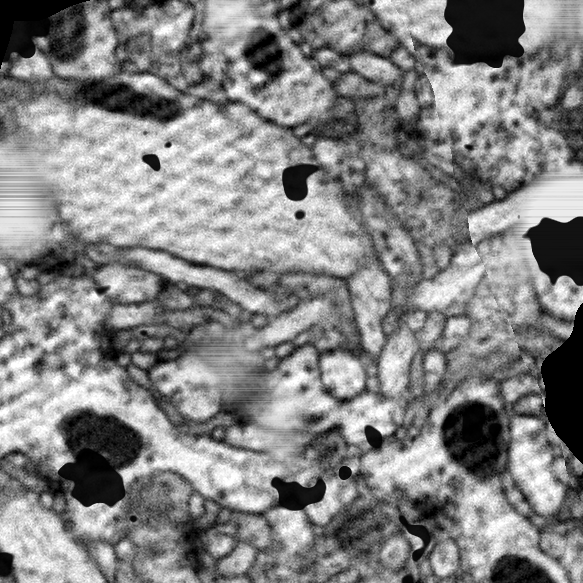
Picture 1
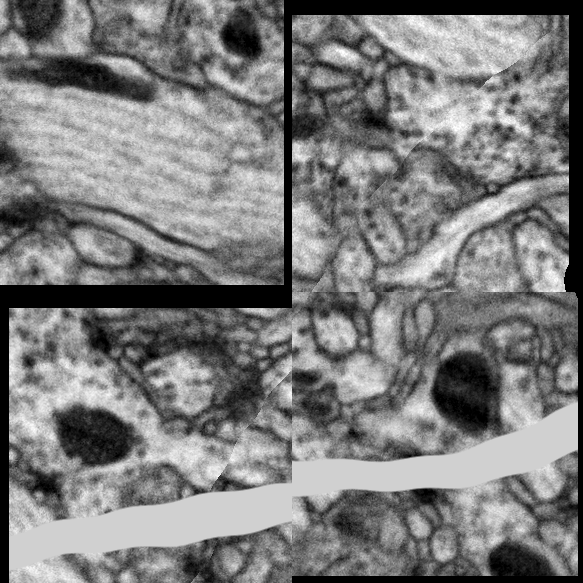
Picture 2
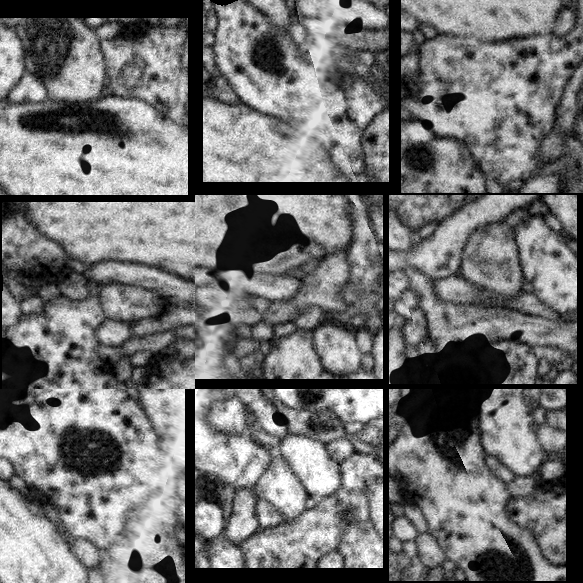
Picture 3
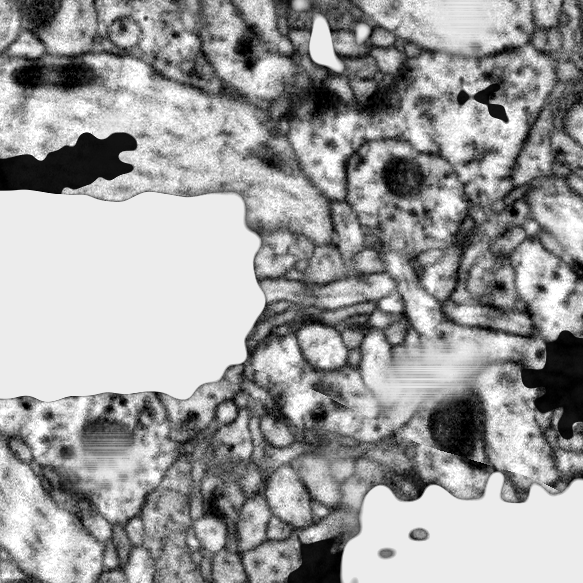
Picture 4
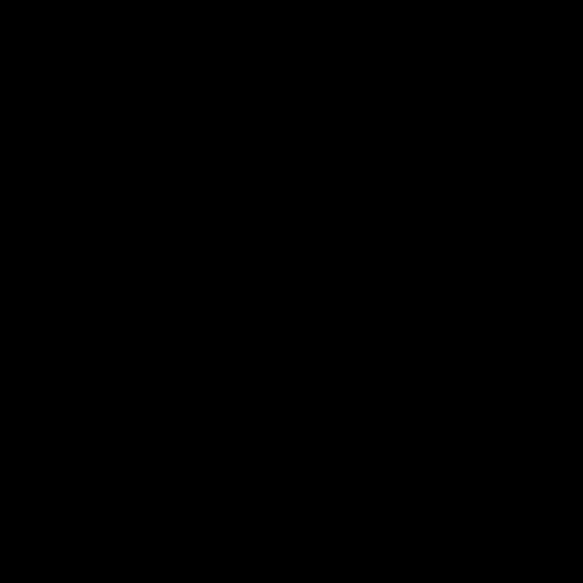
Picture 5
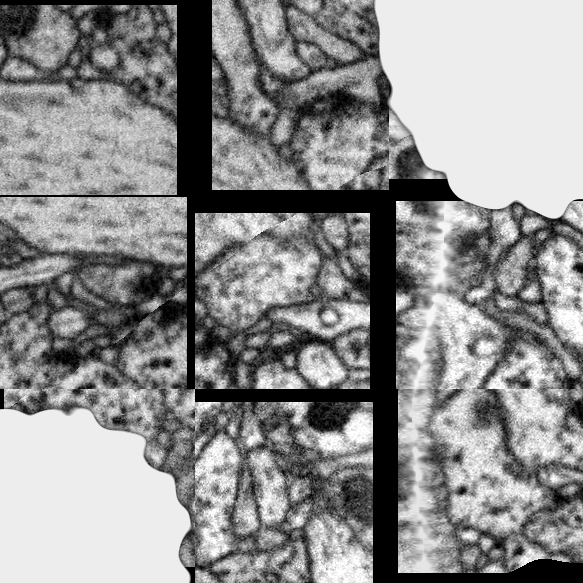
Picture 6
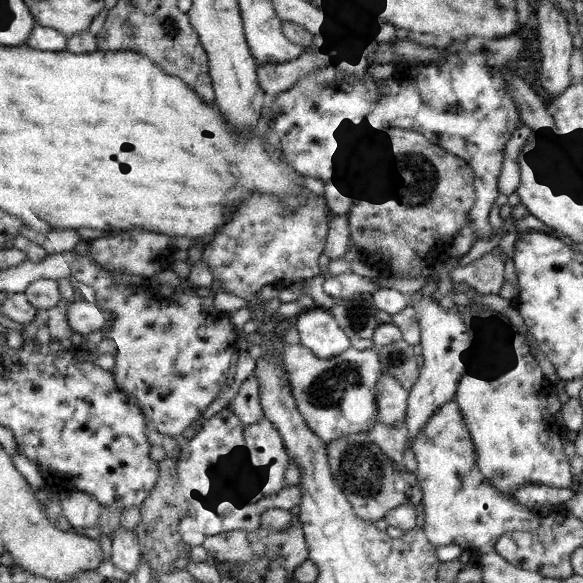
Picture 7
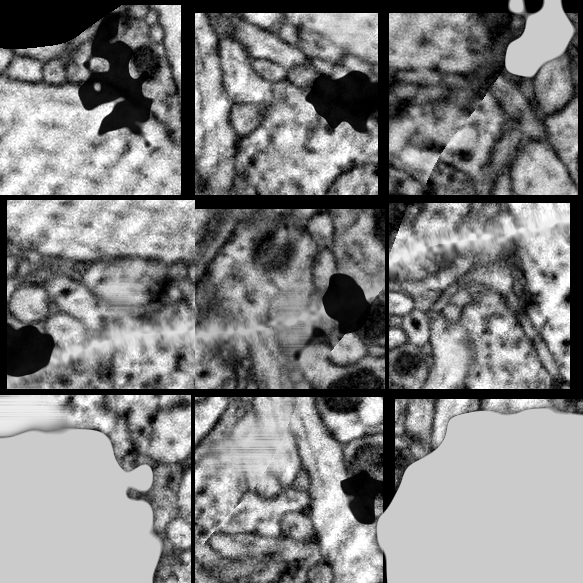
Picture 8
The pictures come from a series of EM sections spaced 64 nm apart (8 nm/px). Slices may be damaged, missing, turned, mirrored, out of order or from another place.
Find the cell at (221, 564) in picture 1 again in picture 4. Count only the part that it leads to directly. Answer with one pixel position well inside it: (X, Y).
(254, 516)

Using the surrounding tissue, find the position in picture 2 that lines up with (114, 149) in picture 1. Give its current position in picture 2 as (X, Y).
(90, 122)

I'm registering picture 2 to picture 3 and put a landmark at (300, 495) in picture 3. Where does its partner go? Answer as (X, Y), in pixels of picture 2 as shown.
(302, 507)

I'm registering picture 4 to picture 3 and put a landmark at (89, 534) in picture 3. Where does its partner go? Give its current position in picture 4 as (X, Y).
(106, 517)

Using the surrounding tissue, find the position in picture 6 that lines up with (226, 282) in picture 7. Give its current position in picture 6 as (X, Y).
(222, 312)

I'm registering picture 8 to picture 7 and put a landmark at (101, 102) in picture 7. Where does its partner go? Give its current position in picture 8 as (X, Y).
(75, 133)

